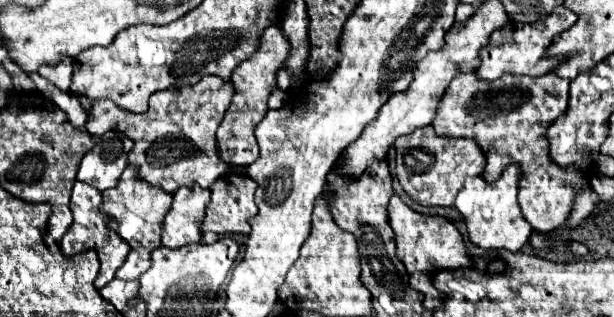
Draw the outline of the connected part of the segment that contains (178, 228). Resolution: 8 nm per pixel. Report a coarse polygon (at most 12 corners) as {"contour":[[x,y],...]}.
{"contour":[[180,187],[164,217],[162,245],[202,239],[210,191]]}

